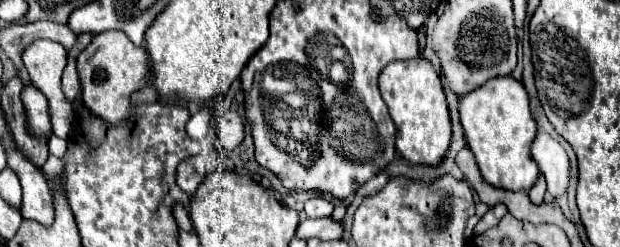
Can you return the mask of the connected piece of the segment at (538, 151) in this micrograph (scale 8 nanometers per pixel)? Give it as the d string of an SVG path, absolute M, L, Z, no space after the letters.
M538 127L530 151L546 177L548 191L552 195L564 195L568 189L570 167L568 167L568 155L562 149L562 145L556 139L552 139L542 127Z

